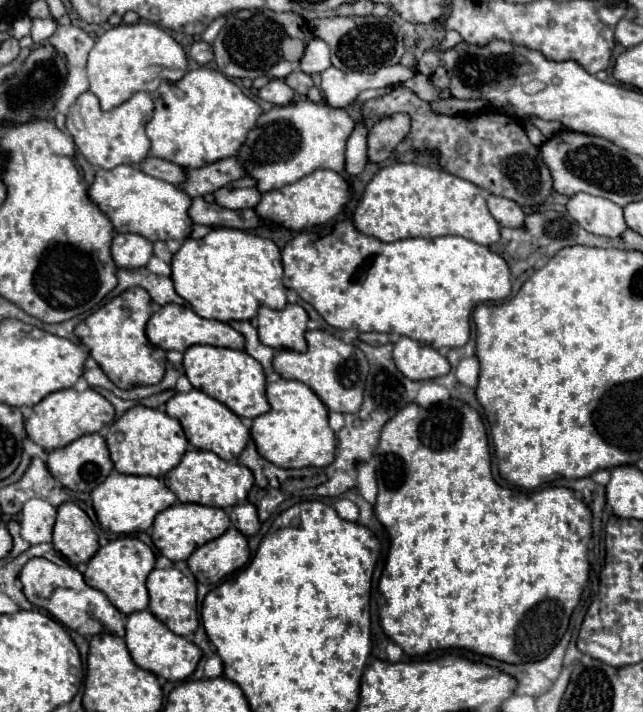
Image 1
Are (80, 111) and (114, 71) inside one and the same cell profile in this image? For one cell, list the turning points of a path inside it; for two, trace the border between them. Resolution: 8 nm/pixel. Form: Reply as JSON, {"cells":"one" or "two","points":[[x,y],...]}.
{"cells":"two","points":[[90,91],[97,96],[101,108],[106,111],[121,106],[121,104],[130,100],[137,92],[150,93]]}

